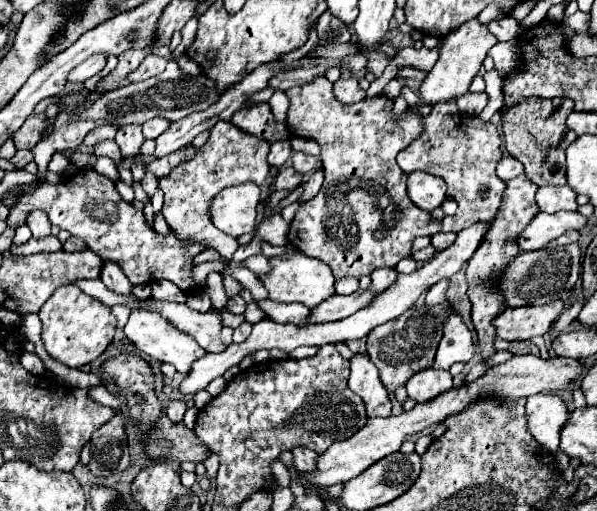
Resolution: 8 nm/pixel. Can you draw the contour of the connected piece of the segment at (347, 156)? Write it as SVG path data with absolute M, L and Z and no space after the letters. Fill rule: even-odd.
M321 75L321 77L315 77L313 81L309 81L309 83L305 83L305 85L291 87L291 89L285 91L285 93L287 93L289 101L291 101L289 115L287 115L287 127L289 127L289 131L291 131L293 135L299 135L299 137L311 137L311 139L315 139L315 141L321 145L321 161L323 161L323 169L325 169L325 181L323 181L321 193L317 193L317 197L313 197L313 201L303 203L303 205L299 207L299 211L295 213L295 219L291 221L291 227L289 227L289 243L291 243L293 247L297 247L301 253L305 253L305 255L309 255L309 257L315 257L315 259L323 261L325 265L329 265L331 271L333 271L333 275L335 275L335 279L345 279L345 277L357 277L357 279L359 279L359 277L363 277L363 275L371 275L373 269L379 269L379 267L395 267L401 259L409 257L409 253L411 253L411 243L413 243L415 237L419 237L419 235L429 235L429 237L431 237L431 235L439 233L439 227L441 227L439 221L431 219L431 213L427 213L427 211L415 207L413 201L407 197L407 187L405 187L407 175L399 169L399 165L397 165L397 161L395 161L397 153L399 153L401 149L405 149L405 147L413 141L413 137L417 137L417 135L421 133L421 117L417 117L417 115L413 115L413 113L407 111L407 113L403 113L401 119L397 121L395 115L393 115L393 111L391 111L393 101L387 99L385 95L379 95L379 97L373 97L373 99L365 97L365 99L359 101L357 105L341 105L341 103L337 103L337 99L335 99L335 95L333 95L333 83L331 83L327 77L323 77L323 75Z

